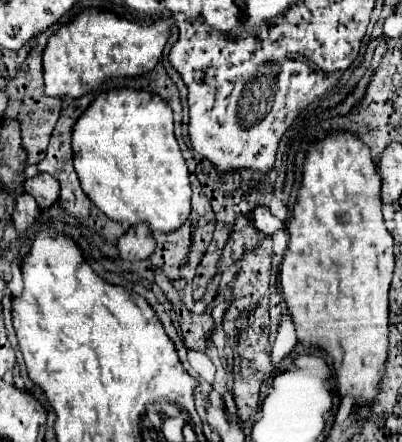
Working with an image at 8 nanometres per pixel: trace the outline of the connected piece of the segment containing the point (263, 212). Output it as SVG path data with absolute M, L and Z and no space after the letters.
M256 206L252 214L254 214L254 228L268 234L268 236L272 236L284 228L284 224L266 206Z

